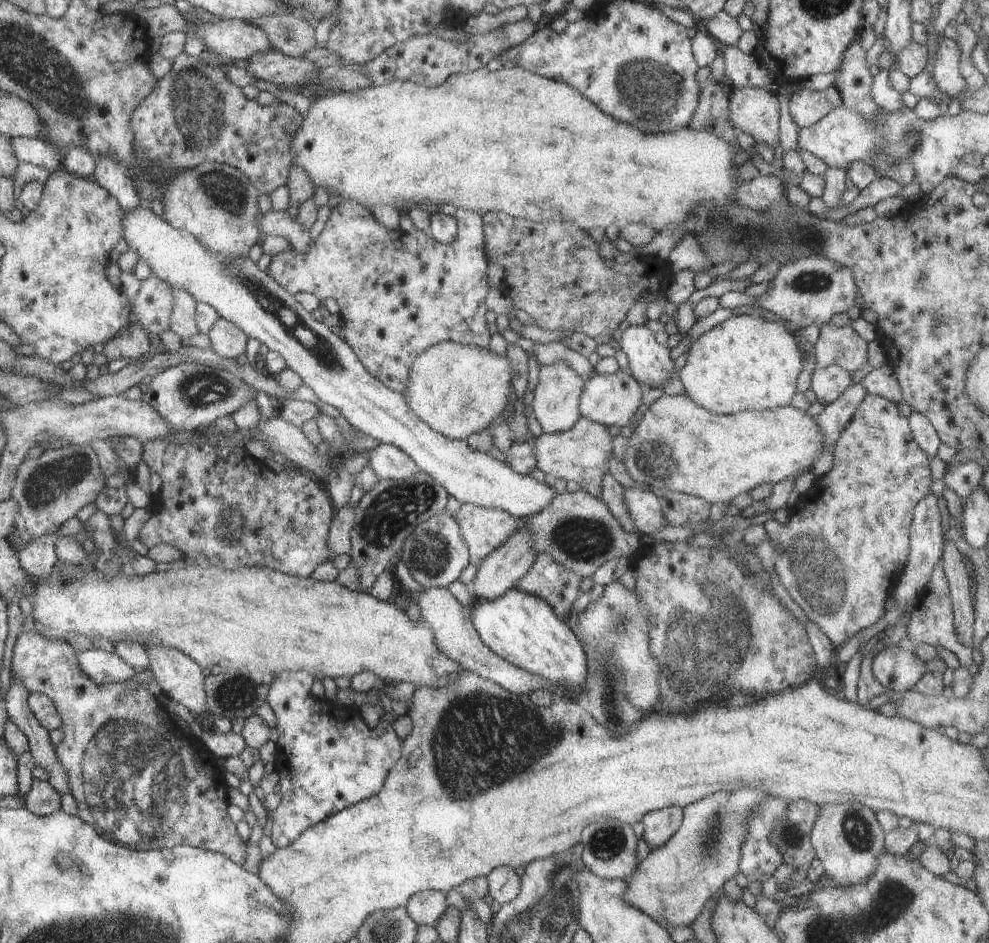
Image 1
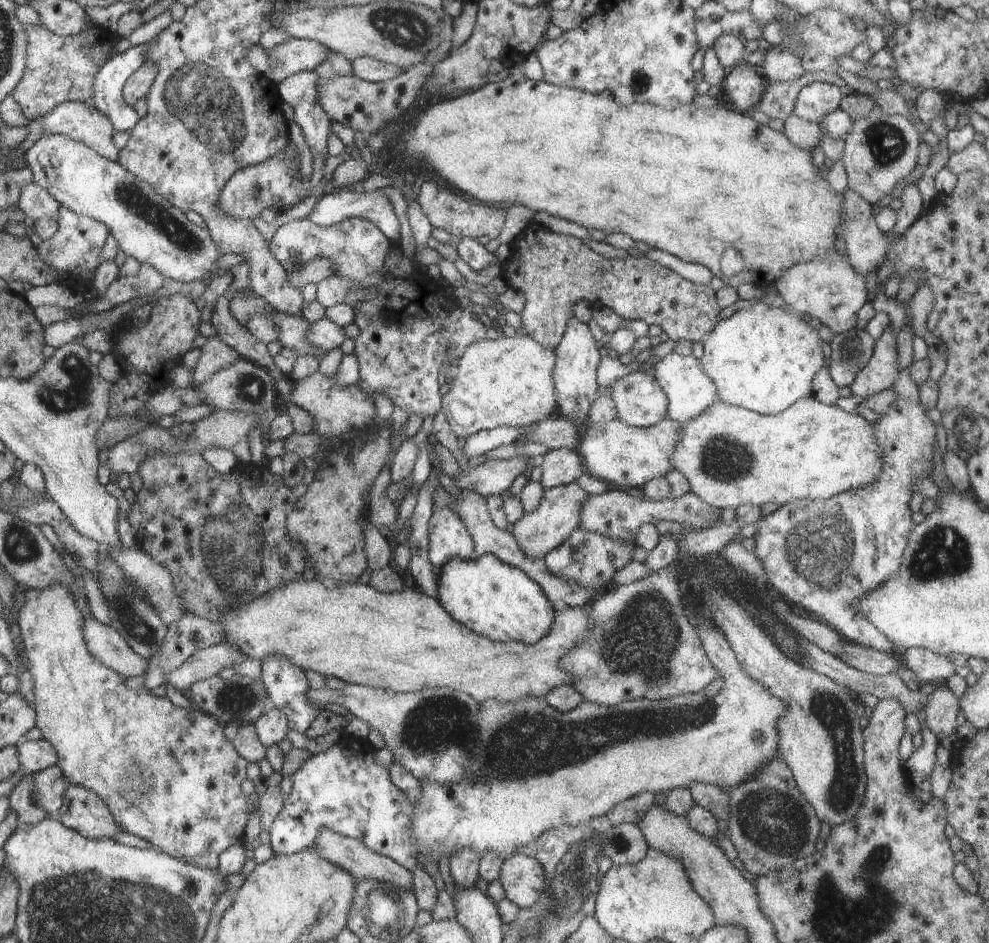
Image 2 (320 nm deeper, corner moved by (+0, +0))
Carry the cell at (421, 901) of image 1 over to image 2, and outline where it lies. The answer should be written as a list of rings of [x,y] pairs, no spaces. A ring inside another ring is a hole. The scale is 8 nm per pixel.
[[[322,828],[320,834],[318,834],[318,838],[314,840],[313,848],[318,850],[320,858],[324,858],[324,860],[328,860],[332,864],[338,864],[338,868],[342,866],[342,870],[350,872],[358,880],[366,879],[378,880],[378,882],[390,882],[391,884],[400,886],[400,888],[404,888],[404,890],[410,890],[414,894],[414,884],[412,883],[412,874],[410,871],[394,862],[392,858],[372,852],[372,850],[369,850],[358,840]]]

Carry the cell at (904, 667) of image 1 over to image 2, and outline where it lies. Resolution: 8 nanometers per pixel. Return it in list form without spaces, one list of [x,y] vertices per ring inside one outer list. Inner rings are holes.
[[[923,647],[906,650],[902,656],[904,665],[914,676],[918,683],[930,683],[932,680],[945,680],[955,675],[955,667],[948,658],[935,654]]]

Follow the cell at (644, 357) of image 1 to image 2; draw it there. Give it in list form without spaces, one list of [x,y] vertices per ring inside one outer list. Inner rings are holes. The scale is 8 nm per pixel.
[[[673,351],[666,354],[660,362],[656,362],[652,367],[655,371],[653,377],[662,388],[668,402],[667,419],[676,423],[688,422],[690,418],[696,418],[698,414],[702,414],[702,410],[706,412],[706,406],[719,402],[714,382],[702,372],[700,361],[693,355],[684,356],[684,354]]]

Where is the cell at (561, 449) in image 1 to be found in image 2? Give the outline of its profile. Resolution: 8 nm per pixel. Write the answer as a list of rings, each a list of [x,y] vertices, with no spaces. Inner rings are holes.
[[[616,419],[596,424],[585,423],[579,435],[580,444],[576,452],[585,472],[610,484],[614,489],[641,489],[644,482],[649,482],[652,478],[665,478],[673,470],[670,466],[670,454],[672,450],[676,450],[680,428],[678,423],[670,419],[647,428],[632,427]]]

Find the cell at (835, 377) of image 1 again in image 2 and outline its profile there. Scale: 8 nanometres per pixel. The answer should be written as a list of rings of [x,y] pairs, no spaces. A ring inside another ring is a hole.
[[[889,325],[886,332],[875,341],[874,355],[854,378],[850,392],[852,396],[870,397],[889,390],[901,374],[898,368],[896,332]]]

